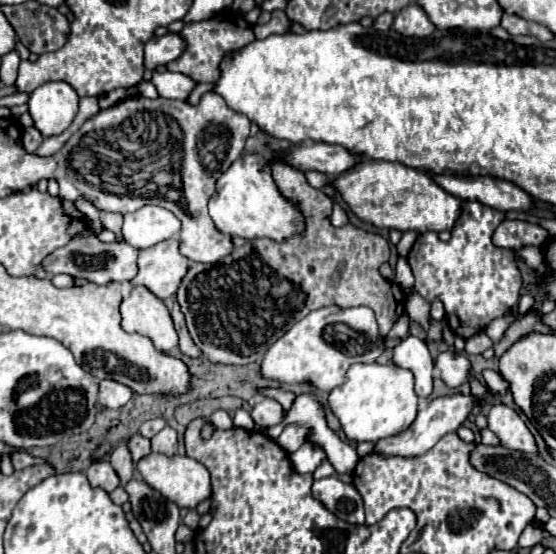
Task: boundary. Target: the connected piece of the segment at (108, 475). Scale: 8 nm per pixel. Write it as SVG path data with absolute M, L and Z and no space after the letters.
M96 460L86 472L88 482L92 488L102 488L108 494L120 486L120 476L108 460Z

